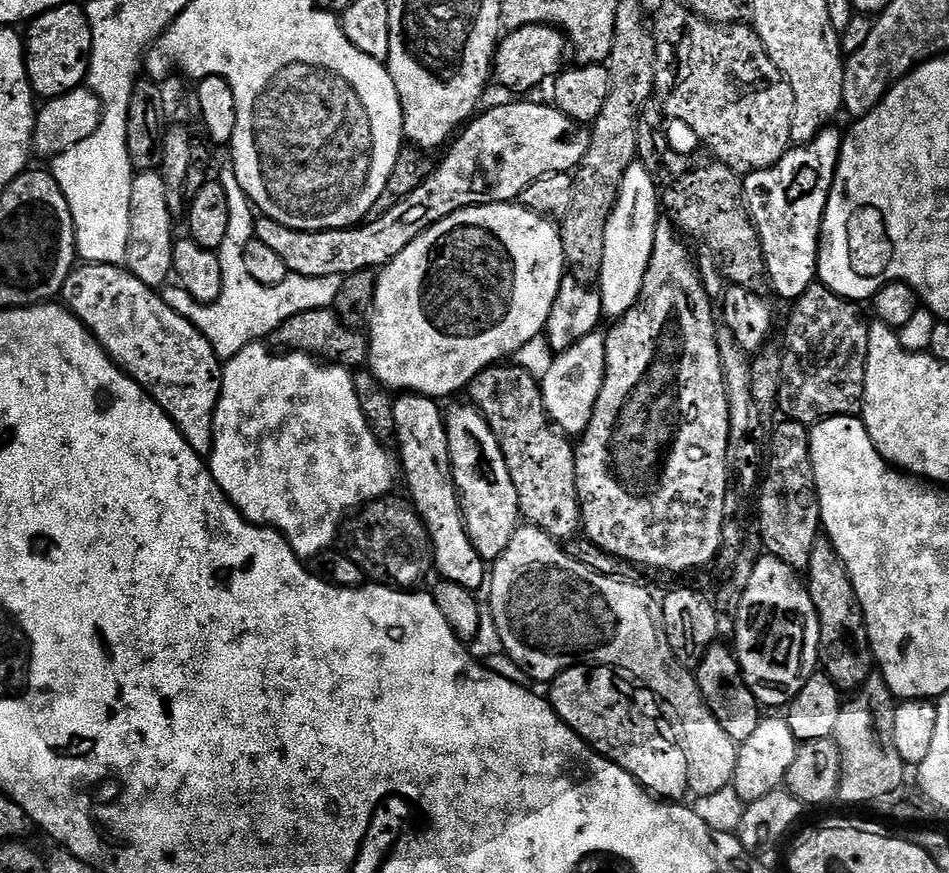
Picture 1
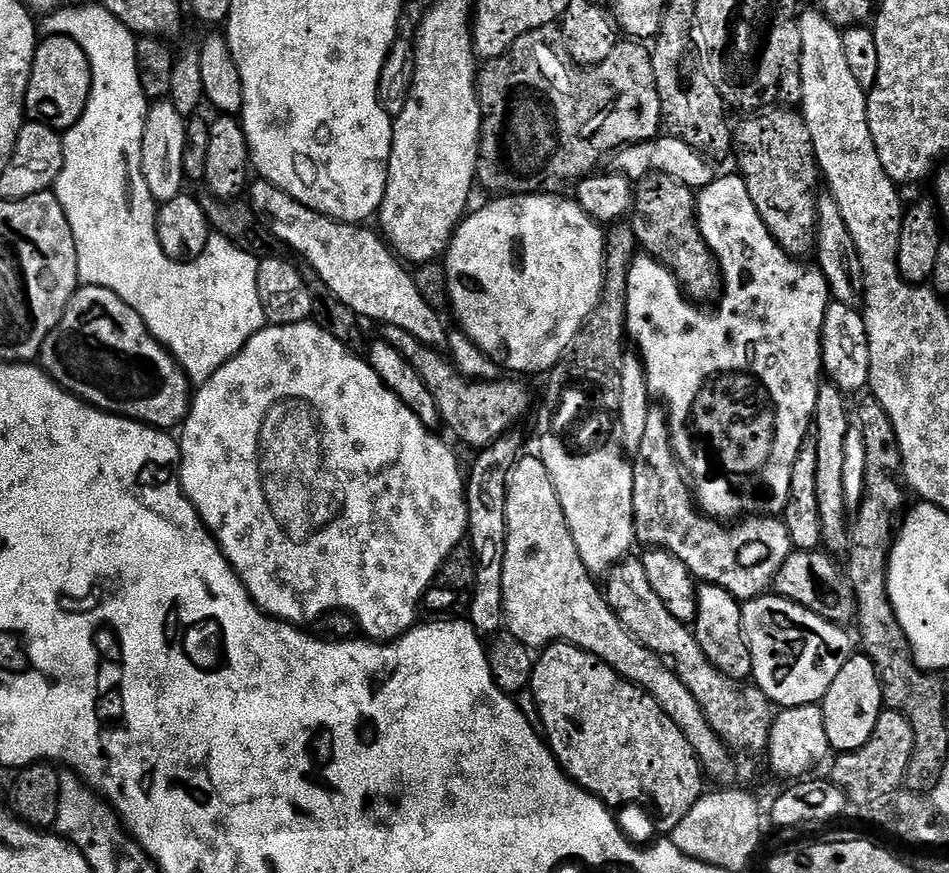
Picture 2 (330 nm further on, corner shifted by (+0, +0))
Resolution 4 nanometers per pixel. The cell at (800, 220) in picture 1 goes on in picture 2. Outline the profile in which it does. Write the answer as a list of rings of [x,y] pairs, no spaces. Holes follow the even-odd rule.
[[[739,174],[733,176],[717,175],[710,186],[699,189],[696,196],[696,218],[701,230],[702,238],[720,264],[723,276],[722,295],[715,305],[716,317],[713,320],[700,320],[699,303],[693,303],[685,295],[676,276],[666,265],[655,257],[638,254],[632,260],[628,271],[628,293],[626,294],[626,310],[628,311],[628,327],[626,336],[629,341],[636,343],[635,351],[639,360],[644,364],[645,377],[651,395],[663,404],[668,418],[668,429],[672,435],[672,448],[676,451],[676,458],[684,469],[690,487],[696,497],[697,505],[705,516],[721,522],[736,522],[750,516],[779,517],[783,513],[788,495],[790,494],[790,474],[794,470],[795,459],[798,458],[799,447],[803,439],[812,428],[814,406],[818,402],[818,390],[822,383],[822,357],[820,355],[820,339],[824,333],[824,319],[830,303],[830,293],[826,278],[820,273],[819,267],[808,262],[801,262],[797,257],[790,256],[786,250],[766,230],[754,202],[750,198],[750,190],[746,186],[744,177]]]

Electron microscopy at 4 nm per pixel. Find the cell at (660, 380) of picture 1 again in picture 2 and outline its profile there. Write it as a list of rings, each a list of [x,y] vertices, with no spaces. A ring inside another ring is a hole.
[[[653,407],[642,444],[634,456],[634,526],[637,541],[649,549],[661,548],[690,570],[697,581],[722,586],[735,600],[747,602],[765,595],[775,585],[782,562],[794,551],[783,519],[750,516],[729,526],[705,516],[672,448],[665,409]]]

